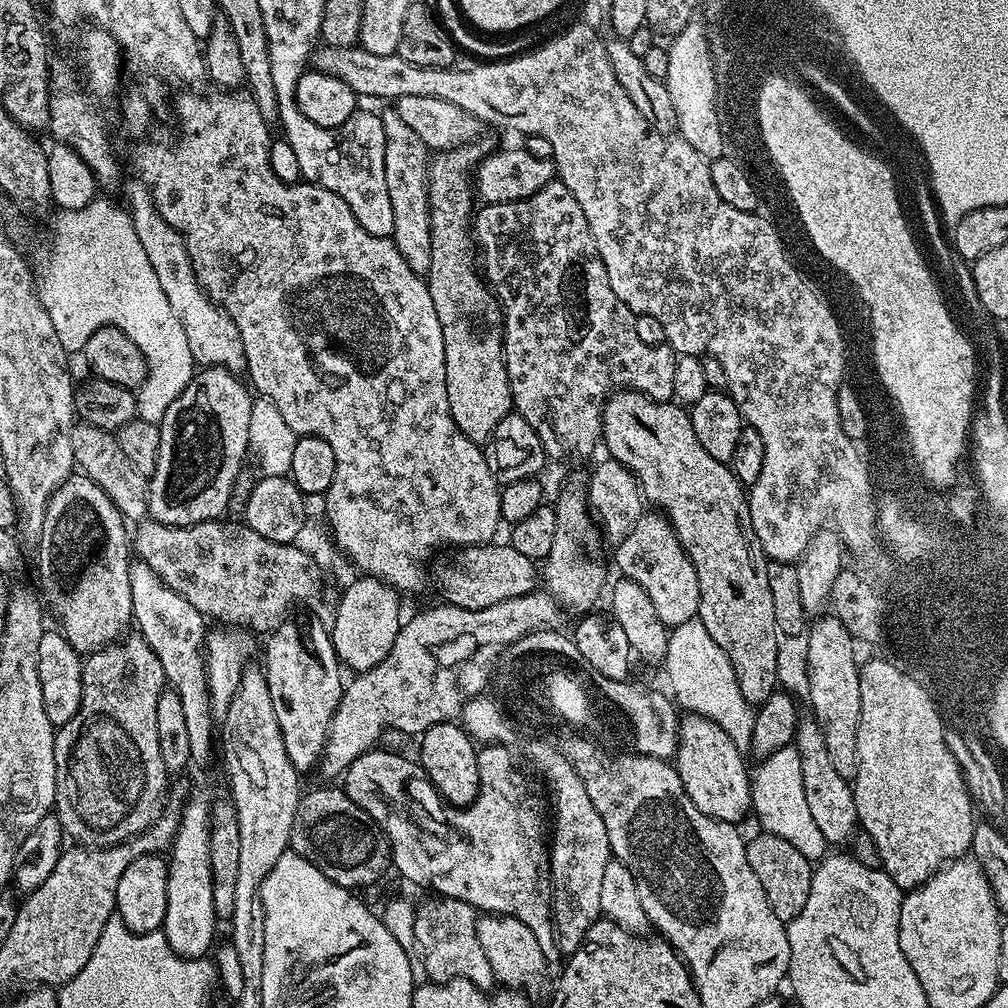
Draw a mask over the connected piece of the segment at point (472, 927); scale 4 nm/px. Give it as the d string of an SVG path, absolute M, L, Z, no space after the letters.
M433 895L415 905L414 938L419 955L426 966L429 981L444 984L448 980L469 980L475 988L491 989L494 977L486 954L482 954L482 942L478 942L475 908L458 898Z

